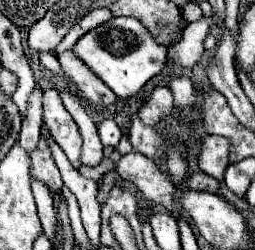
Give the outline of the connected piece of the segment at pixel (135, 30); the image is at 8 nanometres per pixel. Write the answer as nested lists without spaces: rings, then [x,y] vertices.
[[[111,18],[83,34],[73,46],[73,54],[83,60],[89,70],[93,70],[93,74],[105,82],[119,98],[129,98],[163,70],[167,60],[167,46],[153,42],[151,34],[141,26],[139,20]]]

